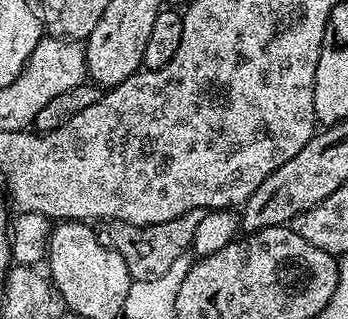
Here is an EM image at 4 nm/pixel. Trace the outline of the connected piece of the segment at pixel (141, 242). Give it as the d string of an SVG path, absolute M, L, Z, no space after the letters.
M196 208L179 218L171 218L171 222L159 222L158 224L123 224L114 223L109 232L108 239L111 246L119 254L123 254L123 262L127 262L127 270L134 280L155 279L160 276L168 276L174 271L177 259L184 252L188 253L193 246L195 229L199 222L203 222L206 209Z

